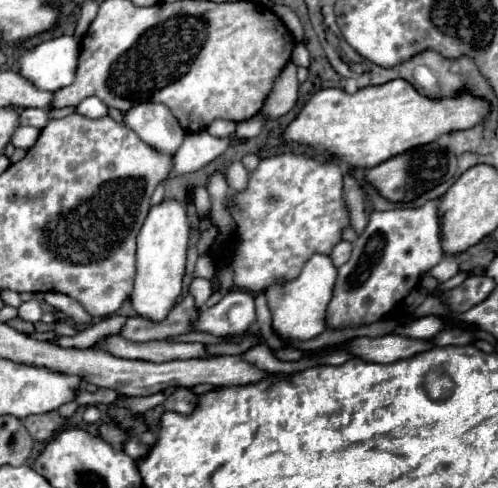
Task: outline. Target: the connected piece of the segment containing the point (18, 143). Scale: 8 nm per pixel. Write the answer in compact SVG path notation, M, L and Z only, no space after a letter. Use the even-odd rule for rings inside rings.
M18 128L18 130L14 132L14 136L12 136L12 144L14 144L16 148L28 150L28 148L32 148L32 146L36 144L38 134L40 134L40 130L34 130L34 128Z

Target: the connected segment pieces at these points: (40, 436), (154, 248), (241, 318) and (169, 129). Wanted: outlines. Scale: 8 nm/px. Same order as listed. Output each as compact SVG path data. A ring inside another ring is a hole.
M46 412L46 414L24 418L24 426L28 428L28 432L34 440L50 440L64 424L66 424L66 420L62 416L58 416L56 412Z
M164 200L162 204L150 208L146 222L138 234L136 252L136 278L134 292L130 296L132 308L138 316L150 322L162 322L174 308L178 296L182 294L182 278L186 270L186 250L188 250L190 226L186 220L186 208L176 200Z
M232 290L216 306L200 310L194 330L232 336L246 332L254 318L254 296L246 290Z
M142 102L124 112L124 124L132 128L150 148L170 156L176 154L186 136L172 112L154 102Z

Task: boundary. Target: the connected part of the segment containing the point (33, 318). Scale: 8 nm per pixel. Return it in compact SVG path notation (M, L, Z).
M38 292L38 294L34 296L34 300L24 302L24 304L18 308L18 316L20 316L22 320L26 320L26 322L36 324L36 322L40 320L40 316L42 316L42 310L40 310L40 302L42 302L42 298L44 298L44 294Z

